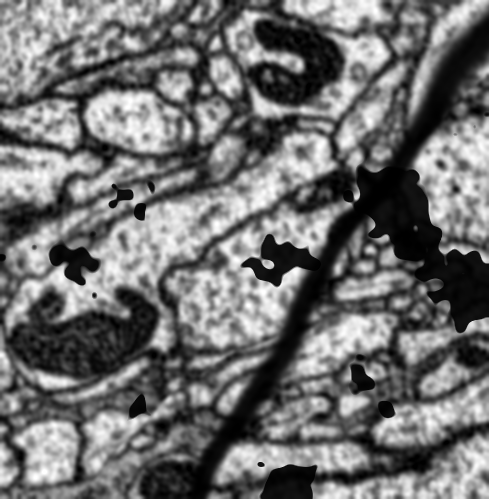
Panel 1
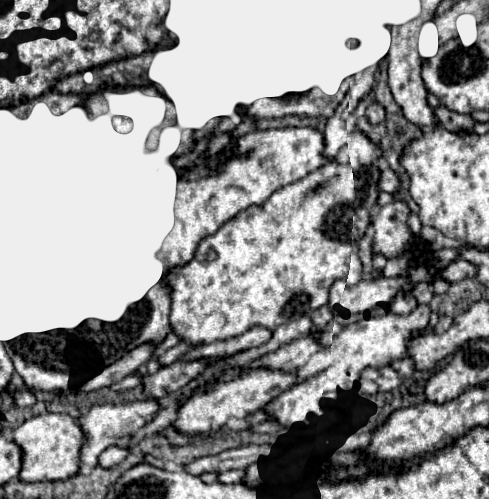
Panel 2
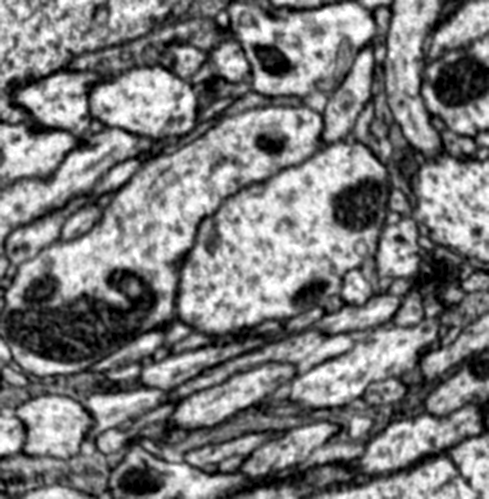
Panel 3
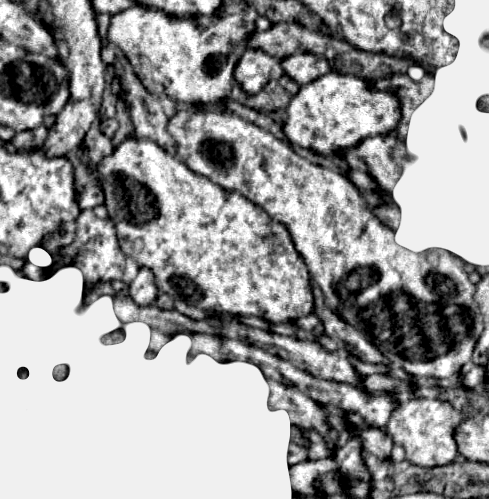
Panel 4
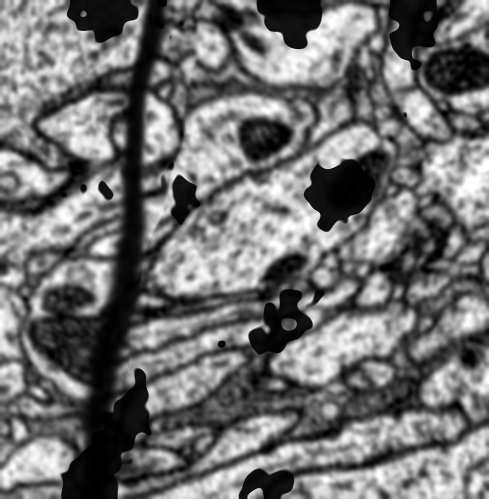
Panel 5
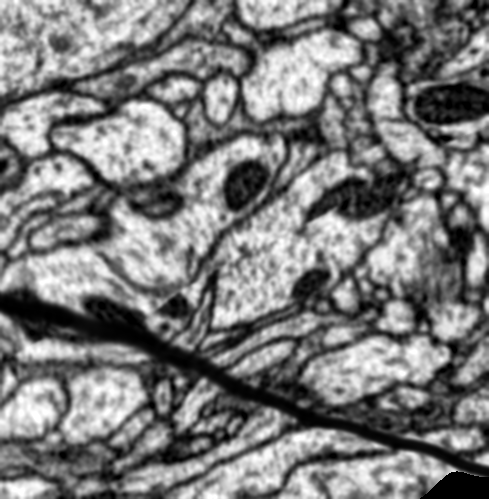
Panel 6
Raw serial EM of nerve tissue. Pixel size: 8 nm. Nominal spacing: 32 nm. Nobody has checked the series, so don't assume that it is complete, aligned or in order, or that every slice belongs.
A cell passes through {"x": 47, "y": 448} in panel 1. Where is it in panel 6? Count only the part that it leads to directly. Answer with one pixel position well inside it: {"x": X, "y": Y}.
{"x": 103, "y": 401}

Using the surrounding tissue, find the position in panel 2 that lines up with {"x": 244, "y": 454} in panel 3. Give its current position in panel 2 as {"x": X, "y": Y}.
{"x": 239, "y": 469}

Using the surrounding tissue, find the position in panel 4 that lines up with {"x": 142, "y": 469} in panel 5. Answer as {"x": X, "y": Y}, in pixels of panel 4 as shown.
{"x": 327, "y": 486}

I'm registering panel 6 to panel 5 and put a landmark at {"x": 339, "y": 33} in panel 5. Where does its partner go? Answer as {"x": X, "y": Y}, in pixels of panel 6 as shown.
{"x": 317, "y": 58}

